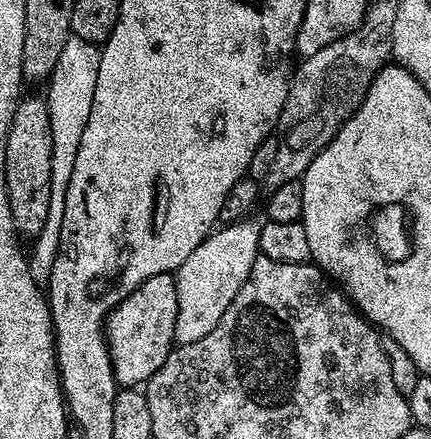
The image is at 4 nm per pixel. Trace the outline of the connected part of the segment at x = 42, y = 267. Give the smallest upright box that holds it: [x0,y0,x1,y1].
[28,36,101,284]

